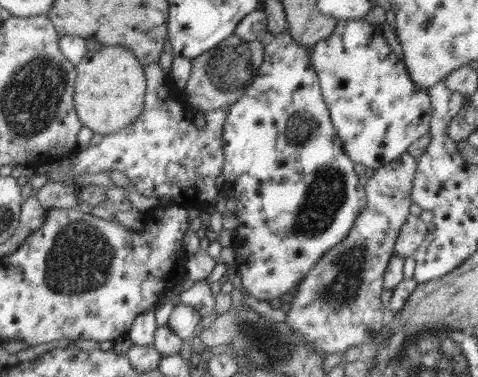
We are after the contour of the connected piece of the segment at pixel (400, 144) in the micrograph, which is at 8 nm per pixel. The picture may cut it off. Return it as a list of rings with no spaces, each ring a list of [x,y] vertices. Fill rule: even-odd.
[[[365,18],[337,19],[333,33],[309,49],[332,125],[352,162],[373,169],[386,166],[430,132],[430,92],[416,89],[404,60],[386,42],[382,26],[372,28]]]

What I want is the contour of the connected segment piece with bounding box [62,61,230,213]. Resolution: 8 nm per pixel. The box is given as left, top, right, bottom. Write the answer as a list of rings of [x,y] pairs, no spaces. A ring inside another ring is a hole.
[[[158,61],[144,66],[146,76],[146,96],[144,107],[138,119],[120,130],[104,137],[98,146],[89,147],[87,150],[78,151],[75,161],[71,165],[63,165],[67,176],[74,180],[77,174],[98,174],[117,170],[130,180],[130,188],[140,192],[142,196],[154,197],[158,200],[166,199],[168,204],[182,206],[189,210],[195,208],[205,213],[207,208],[217,204],[218,194],[222,194],[216,185],[216,178],[223,173],[224,160],[224,122],[230,114],[230,106],[216,111],[200,111],[190,107],[182,96],[184,91],[176,89],[170,79],[170,72],[165,74]],[[196,116],[206,119],[207,127],[198,129],[194,125]]]

